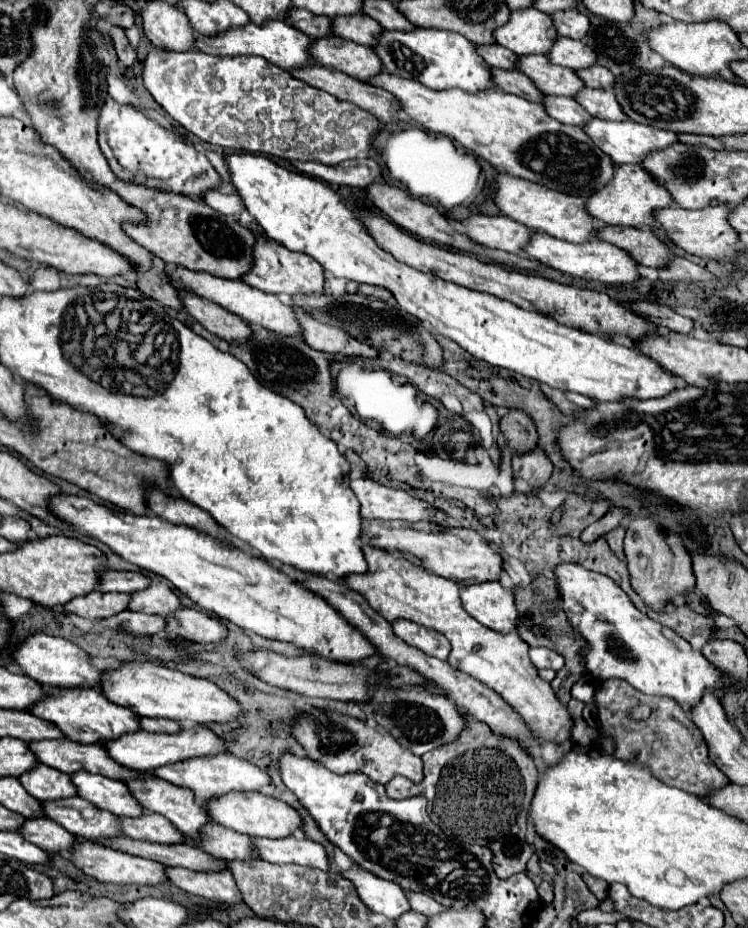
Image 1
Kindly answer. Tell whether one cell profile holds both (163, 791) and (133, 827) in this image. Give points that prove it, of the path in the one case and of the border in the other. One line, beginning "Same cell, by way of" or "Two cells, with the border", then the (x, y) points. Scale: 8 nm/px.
Two cells, with the border (147, 811), (161, 814), (164, 818), (167, 818), (167, 821), (172, 822), (182, 834), (185, 834), (186, 840)

